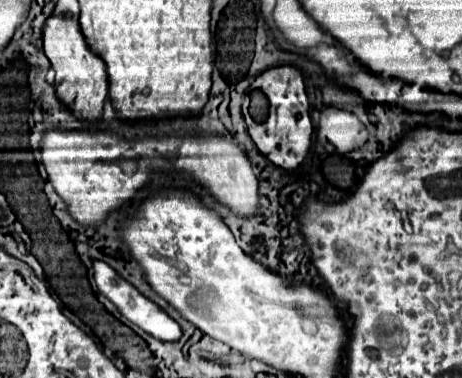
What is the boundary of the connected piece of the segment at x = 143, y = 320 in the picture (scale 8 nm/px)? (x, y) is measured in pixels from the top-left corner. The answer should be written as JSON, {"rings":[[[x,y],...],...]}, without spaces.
{"rings":[[[95,261],[93,263],[93,269],[95,269],[95,281],[97,281],[97,287],[99,291],[115,303],[115,307],[121,311],[123,317],[127,317],[131,323],[135,323],[137,327],[141,327],[145,333],[153,335],[155,339],[159,341],[179,341],[181,337],[181,327],[159,307],[155,305],[153,301],[149,301],[147,297],[143,297],[131,283],[127,283],[123,277],[119,277],[107,263],[103,261]]]}

